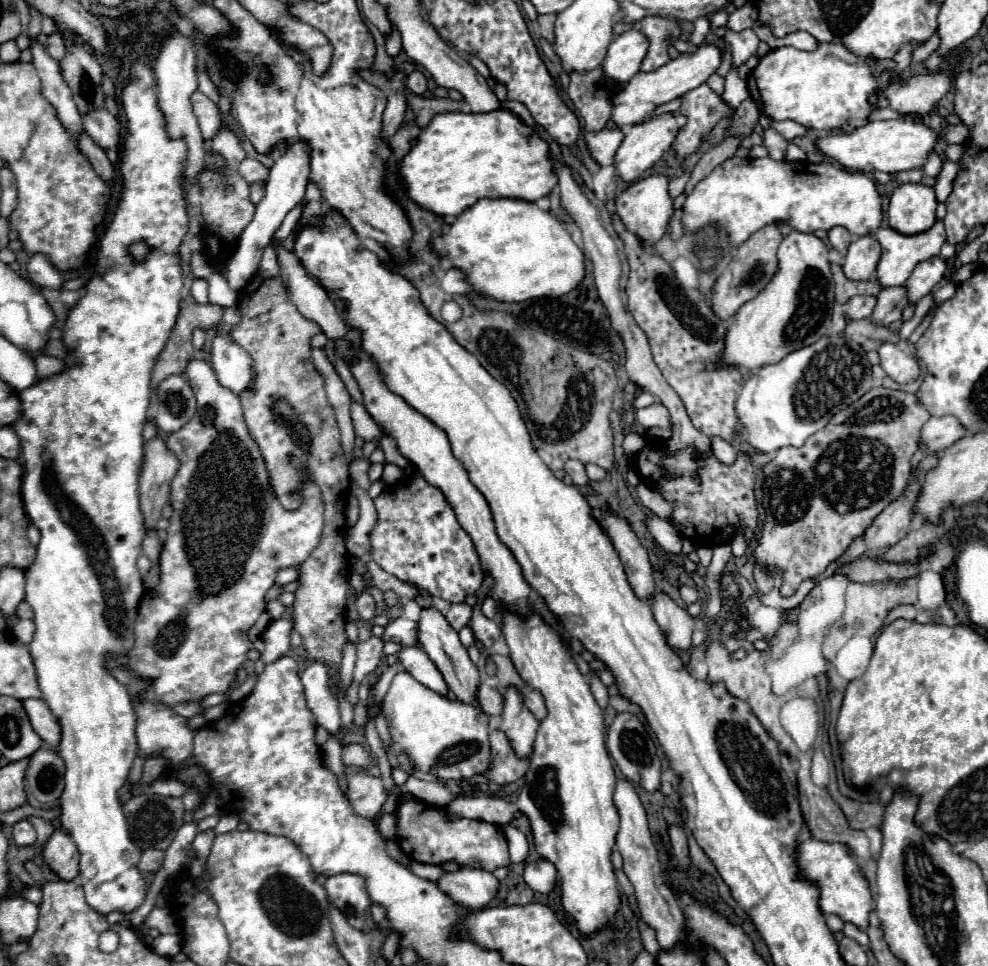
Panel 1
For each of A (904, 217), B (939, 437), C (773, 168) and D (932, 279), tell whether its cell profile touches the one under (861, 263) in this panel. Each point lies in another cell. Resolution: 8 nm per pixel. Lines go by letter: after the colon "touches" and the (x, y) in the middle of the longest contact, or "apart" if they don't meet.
A: apart
B: apart
C: touches (865, 234)
D: apart

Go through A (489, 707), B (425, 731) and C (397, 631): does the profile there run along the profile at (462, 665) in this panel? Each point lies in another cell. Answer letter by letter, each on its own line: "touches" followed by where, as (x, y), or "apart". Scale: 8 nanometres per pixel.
A: touches (476, 692)
B: touches (465, 703)
C: touches (416, 632)

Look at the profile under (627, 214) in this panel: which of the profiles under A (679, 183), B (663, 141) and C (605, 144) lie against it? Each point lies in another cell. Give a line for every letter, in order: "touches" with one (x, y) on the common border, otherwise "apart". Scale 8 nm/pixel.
A: touches (669, 191)
B: touches (638, 178)
C: apart

